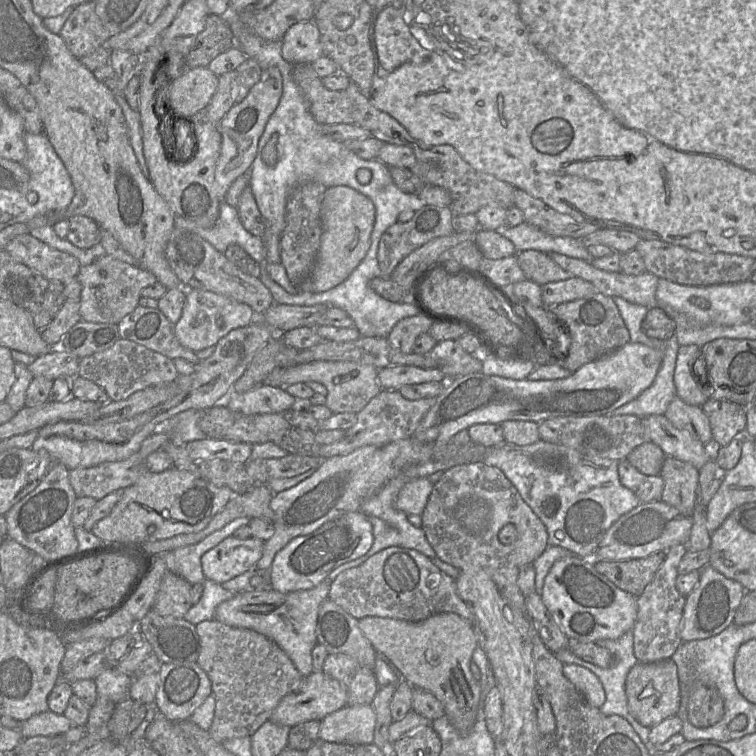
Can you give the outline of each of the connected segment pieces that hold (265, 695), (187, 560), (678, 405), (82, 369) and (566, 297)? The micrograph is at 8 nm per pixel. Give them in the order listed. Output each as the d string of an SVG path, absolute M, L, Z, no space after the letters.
M215 619L195 627L200 640L196 663L209 677L216 701L213 721L207 731L219 743L251 737L270 719L281 699L298 688L302 674L274 641L256 631L228 626Z
M248 517L234 519L223 528L213 532L196 544L167 552L165 559L168 570L183 577L192 585L203 583L206 577L202 570L202 555L218 545L225 538L233 536L233 533L238 528L248 525L250 520Z
M676 396L664 416L677 428L688 431L703 444L713 439L709 418L700 406L689 405Z
M119 339L110 348L80 359L78 375L100 386L110 401L120 401L148 387L173 382L179 374L172 359L132 341Z
M571 277L541 286L542 300L544 306L548 308L599 293L592 283L580 277Z

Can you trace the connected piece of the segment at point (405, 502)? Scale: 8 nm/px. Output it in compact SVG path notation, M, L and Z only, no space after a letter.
M439 471L429 477L417 478L406 483L397 496L395 508L403 511L406 515L415 514L421 516L434 484L443 473L443 471Z

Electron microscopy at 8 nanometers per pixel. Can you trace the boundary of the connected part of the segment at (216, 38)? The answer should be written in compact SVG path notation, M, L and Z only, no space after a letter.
M209 14L205 28L185 57L186 69L207 67L218 55L234 46L236 40L228 21L222 16Z

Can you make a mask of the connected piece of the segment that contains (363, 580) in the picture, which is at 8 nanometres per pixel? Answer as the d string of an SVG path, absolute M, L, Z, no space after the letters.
M401 546L385 548L368 558L361 565L338 574L331 581L328 599L356 619L371 616L419 622L434 614L450 612L461 616L472 625L474 624L474 614L458 595L455 579L436 567L431 559L424 554Z

